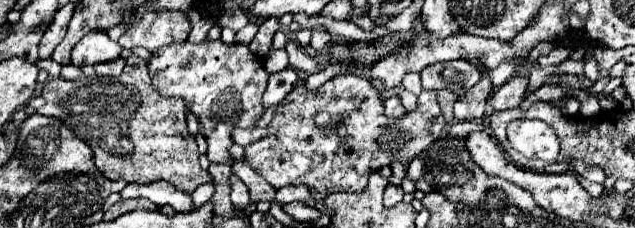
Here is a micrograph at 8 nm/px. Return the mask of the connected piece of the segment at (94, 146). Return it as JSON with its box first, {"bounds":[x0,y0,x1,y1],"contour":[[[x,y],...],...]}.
{"bounds":[38,55,214,193],"contour":[[[130,55],[126,59],[124,71],[120,77],[80,77],[74,81],[64,79],[48,79],[44,89],[44,107],[38,109],[44,117],[56,117],[60,121],[66,121],[66,125],[72,129],[76,137],[80,137],[88,147],[92,149],[94,165],[102,171],[104,177],[116,181],[118,177],[126,183],[146,185],[152,181],[170,181],[176,185],[176,189],[192,193],[198,185],[214,183],[210,173],[200,167],[198,163],[198,147],[194,137],[186,129],[186,105],[182,99],[162,97],[156,87],[150,81],[146,61],[142,61],[136,55]]]}

